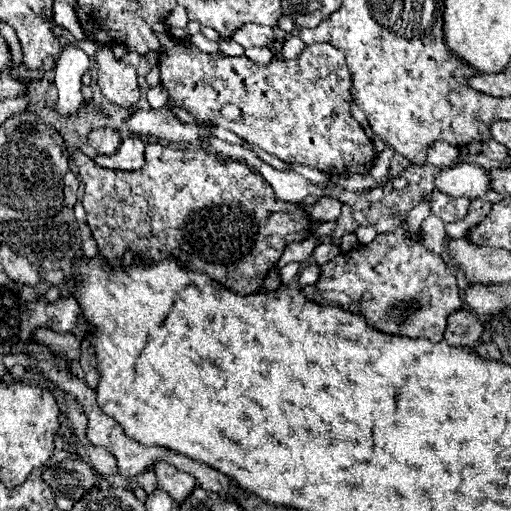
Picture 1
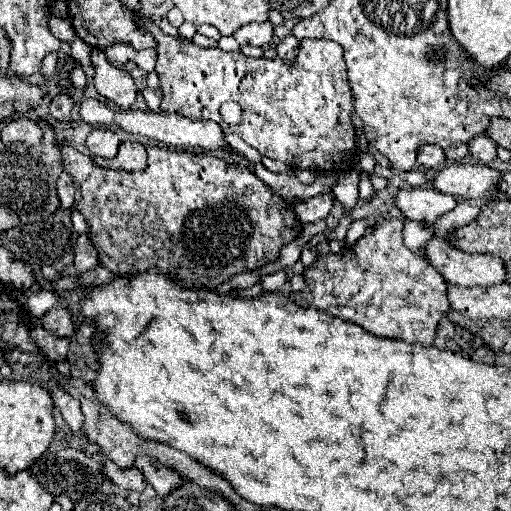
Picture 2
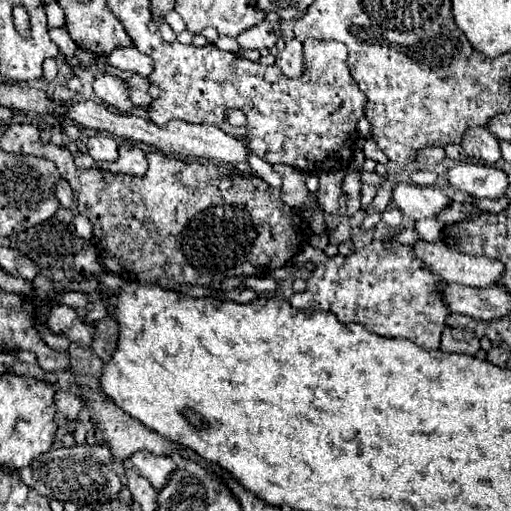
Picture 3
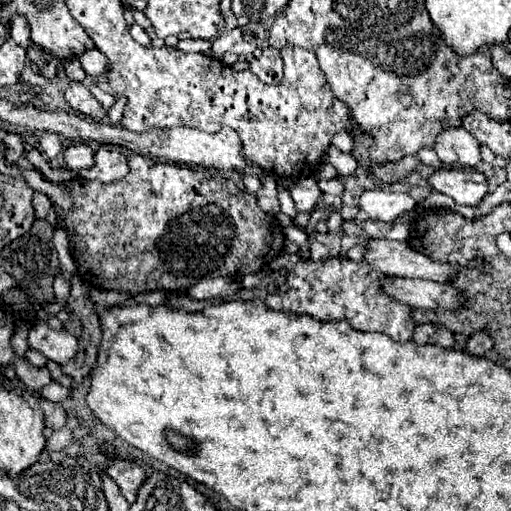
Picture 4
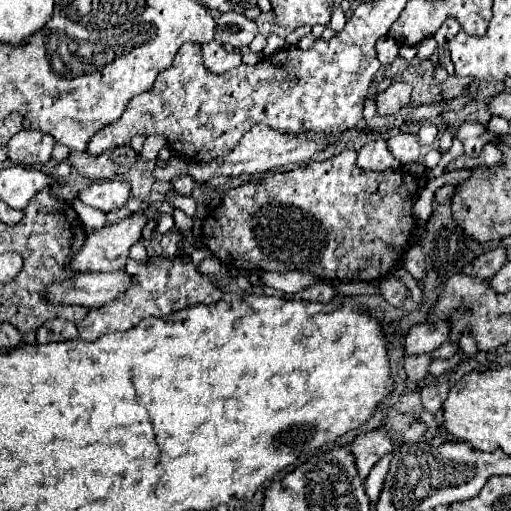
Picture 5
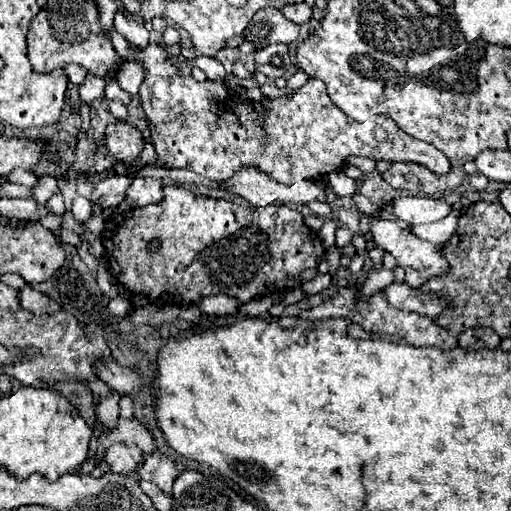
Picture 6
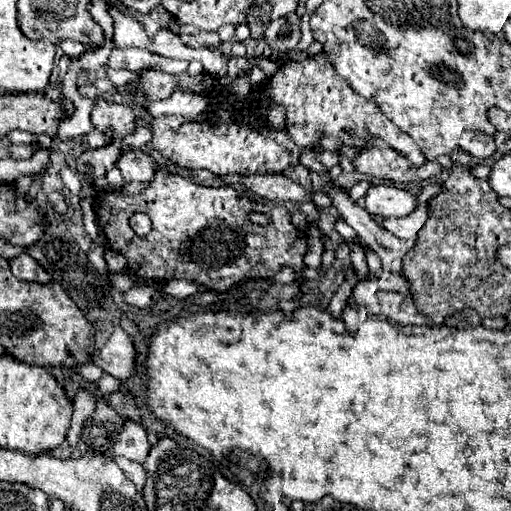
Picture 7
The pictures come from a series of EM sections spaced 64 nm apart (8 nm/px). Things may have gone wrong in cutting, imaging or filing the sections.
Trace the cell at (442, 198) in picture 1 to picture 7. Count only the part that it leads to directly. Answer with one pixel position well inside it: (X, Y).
(385, 201)

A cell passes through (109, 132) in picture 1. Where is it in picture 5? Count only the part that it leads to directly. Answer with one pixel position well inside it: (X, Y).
(406, 149)

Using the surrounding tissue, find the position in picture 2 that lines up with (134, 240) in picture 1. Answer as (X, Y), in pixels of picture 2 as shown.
(130, 241)

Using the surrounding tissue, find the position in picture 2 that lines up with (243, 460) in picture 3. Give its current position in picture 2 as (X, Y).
(243, 464)

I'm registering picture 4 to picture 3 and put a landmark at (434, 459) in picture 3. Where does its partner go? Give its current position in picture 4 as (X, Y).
(414, 457)

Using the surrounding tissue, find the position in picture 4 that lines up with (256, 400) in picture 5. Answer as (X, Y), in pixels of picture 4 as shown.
(232, 411)

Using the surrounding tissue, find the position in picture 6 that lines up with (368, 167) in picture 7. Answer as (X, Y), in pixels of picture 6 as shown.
(391, 178)

